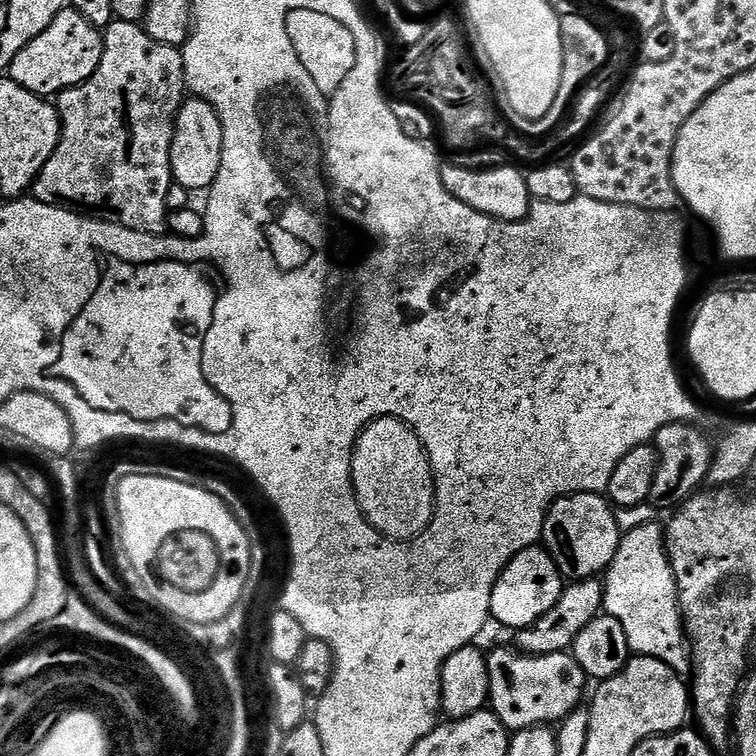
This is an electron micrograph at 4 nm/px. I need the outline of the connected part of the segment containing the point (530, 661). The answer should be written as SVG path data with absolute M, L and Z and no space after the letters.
M515 647L496 648L487 653L488 673L490 674L490 690L488 698L491 711L504 723L505 728L513 733L524 728L552 726L570 715L574 709L581 707L580 695L584 692L586 677L576 657L568 652L555 652L545 656L529 656L521 654Z

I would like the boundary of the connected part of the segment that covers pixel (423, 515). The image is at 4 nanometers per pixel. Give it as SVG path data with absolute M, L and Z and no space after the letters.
M383 416L380 419L372 420L371 423L364 428L362 434L356 440L356 450L352 452L352 485L355 488L355 494L358 498L359 508L362 510L365 518L379 535L384 535L390 540L399 540L401 542L410 542L420 536L421 533L428 528L432 521L433 514L436 509L436 481L435 473L432 470L432 464L429 462L428 454L424 448L424 444L414 434L413 430L403 420L395 419L392 416Z

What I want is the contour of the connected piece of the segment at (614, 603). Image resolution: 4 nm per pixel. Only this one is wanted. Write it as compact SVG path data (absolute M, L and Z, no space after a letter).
M659 521L623 533L618 550L604 574L603 611L618 619L633 655L658 658L675 672L691 673L691 653L680 613L676 572L668 556L666 532Z

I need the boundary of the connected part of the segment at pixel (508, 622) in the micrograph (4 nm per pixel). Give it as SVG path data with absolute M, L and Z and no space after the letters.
M537 546L522 550L504 567L494 586L494 594L490 598L491 619L511 630L530 626L559 602L565 587L565 577L561 576L560 568L547 548Z

